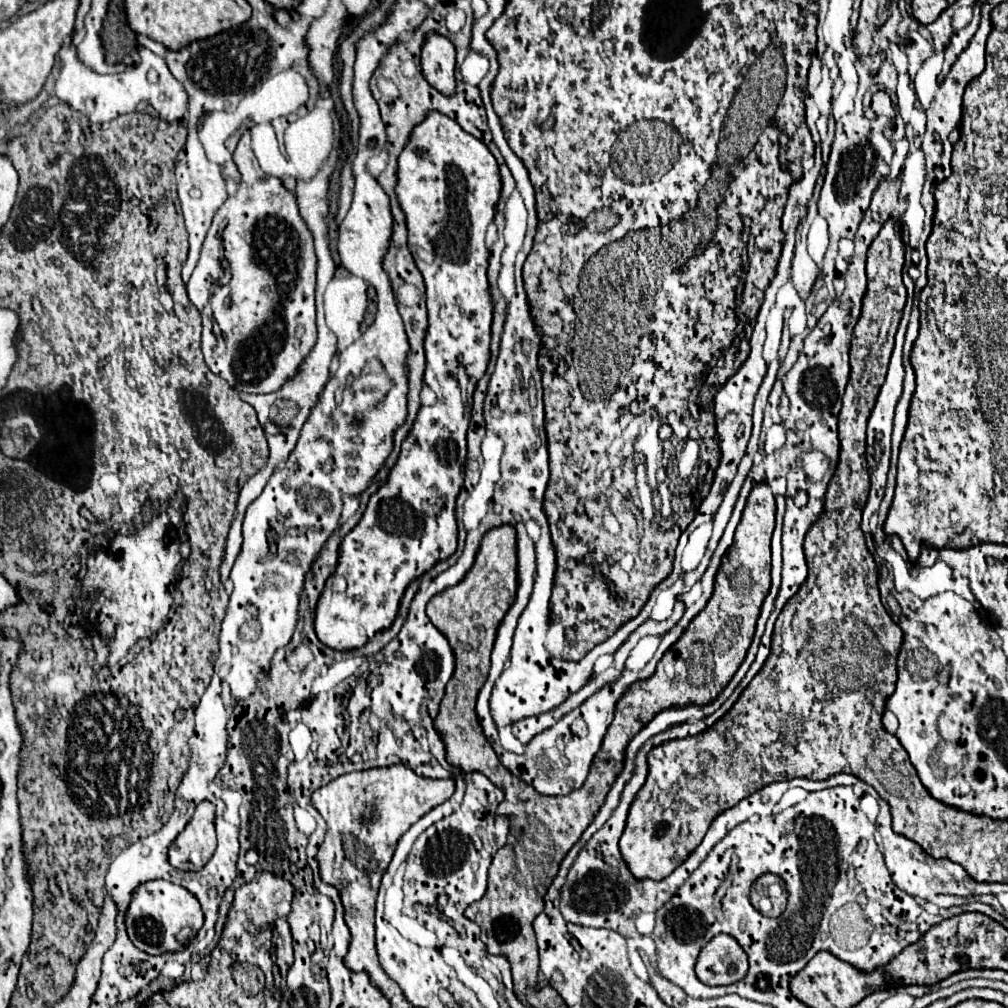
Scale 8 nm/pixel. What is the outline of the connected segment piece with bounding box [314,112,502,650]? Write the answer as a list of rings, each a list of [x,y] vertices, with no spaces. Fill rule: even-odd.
[[[430,112],[426,116],[426,120],[422,120],[422,124],[416,124],[410,132],[410,140],[406,142],[406,148],[402,148],[400,156],[398,156],[398,170],[396,170],[398,182],[396,182],[396,198],[398,204],[406,216],[406,228],[408,228],[408,246],[412,252],[412,258],[418,266],[418,270],[424,274],[424,284],[426,284],[426,308],[428,308],[428,328],[426,328],[426,340],[424,340],[424,350],[426,350],[426,372],[424,372],[424,384],[428,384],[432,388],[432,392],[436,394],[436,402],[432,406],[422,406],[418,410],[418,416],[414,420],[414,426],[410,430],[410,436],[406,436],[406,440],[402,442],[402,450],[400,456],[394,464],[394,468],[390,470],[386,482],[382,484],[382,488],[378,488],[376,494],[370,496],[368,506],[362,514],[362,520],[342,538],[340,542],[340,552],[338,552],[338,566],[334,574],[344,574],[348,580],[348,588],[346,592],[332,592],[332,578],[326,580],[326,586],[318,598],[316,604],[316,614],[314,614],[314,630],[316,636],[322,644],[334,648],[334,650],[354,650],[354,648],[362,648],[378,630],[388,628],[398,612],[398,602],[406,590],[406,586],[422,576],[424,572],[428,572],[436,562],[446,560],[450,554],[456,552],[456,518],[454,518],[454,502],[456,496],[464,484],[464,462],[466,462],[466,430],[468,430],[468,422],[470,422],[470,412],[472,412],[472,392],[476,388],[476,382],[484,376],[488,360],[490,360],[490,324],[492,324],[492,300],[490,300],[490,290],[488,290],[488,278],[486,278],[486,268],[488,268],[488,248],[484,246],[484,236],[486,236],[486,228],[494,218],[494,206],[498,202],[500,196],[500,174],[498,174],[498,164],[494,160],[494,156],[490,154],[490,150],[486,148],[484,142],[480,142],[478,138],[470,136],[468,132],[464,132],[454,120],[450,120],[448,116],[440,114],[440,112]],[[458,356],[462,356],[466,374],[468,374],[468,390],[466,394],[462,394],[460,386],[458,386]]]

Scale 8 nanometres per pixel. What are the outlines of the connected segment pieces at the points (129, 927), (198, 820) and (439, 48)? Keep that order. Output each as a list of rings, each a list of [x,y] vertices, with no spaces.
[[[150,880],[132,892],[126,910],[126,932],[132,944],[146,954],[162,954],[182,950],[202,928],[204,914],[198,900],[182,886],[168,880]]]
[[[202,802],[194,810],[190,824],[176,836],[174,844],[168,848],[168,860],[178,870],[200,870],[216,850],[216,830],[214,830],[216,806],[212,802]]]
[[[430,32],[424,36],[420,64],[422,64],[422,74],[430,86],[438,88],[446,96],[454,94],[456,60],[454,60],[454,46],[446,36],[442,36],[438,32]]]

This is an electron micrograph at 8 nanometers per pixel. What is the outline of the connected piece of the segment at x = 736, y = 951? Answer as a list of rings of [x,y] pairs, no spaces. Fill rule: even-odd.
[[[714,936],[698,954],[696,976],[708,986],[734,984],[744,978],[749,968],[748,957],[732,936]]]

